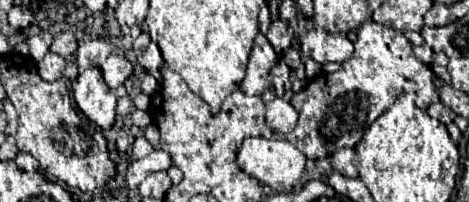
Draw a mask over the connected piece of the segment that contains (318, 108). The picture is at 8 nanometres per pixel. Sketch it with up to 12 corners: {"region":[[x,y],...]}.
{"region":[[366,21],[292,97],[308,159],[356,147],[394,103],[440,101],[404,33]]}

